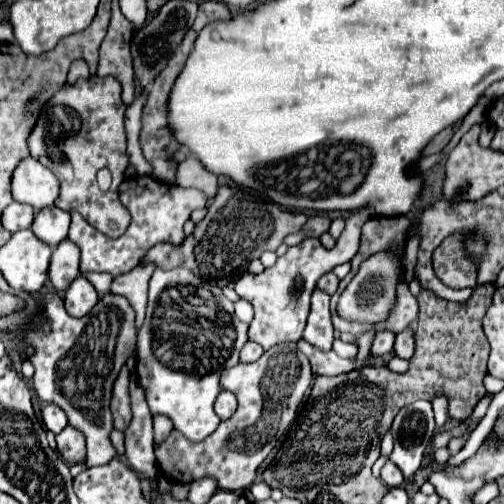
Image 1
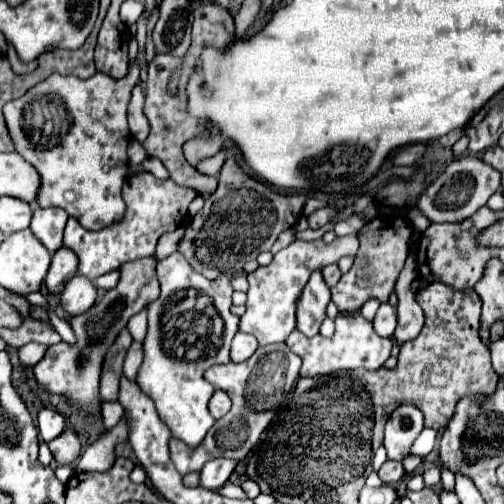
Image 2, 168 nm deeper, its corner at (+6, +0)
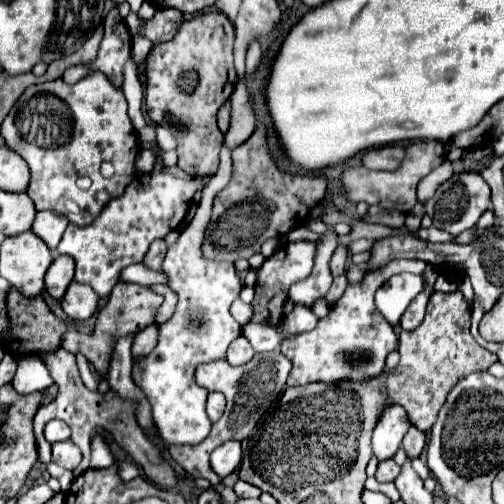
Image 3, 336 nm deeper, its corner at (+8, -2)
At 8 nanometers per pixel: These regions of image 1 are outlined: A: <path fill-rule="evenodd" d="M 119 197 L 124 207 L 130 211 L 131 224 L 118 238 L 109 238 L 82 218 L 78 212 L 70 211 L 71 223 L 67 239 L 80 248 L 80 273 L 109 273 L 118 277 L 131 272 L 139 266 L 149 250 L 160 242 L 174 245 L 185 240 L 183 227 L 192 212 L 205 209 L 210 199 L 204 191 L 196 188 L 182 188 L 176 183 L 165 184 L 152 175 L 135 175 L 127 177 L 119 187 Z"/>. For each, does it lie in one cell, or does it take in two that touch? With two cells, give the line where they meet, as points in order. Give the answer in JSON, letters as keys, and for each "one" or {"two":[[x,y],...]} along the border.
{"A":"one"}

